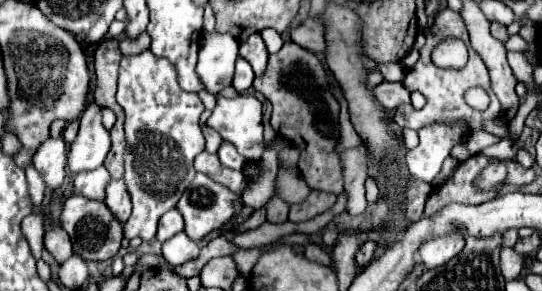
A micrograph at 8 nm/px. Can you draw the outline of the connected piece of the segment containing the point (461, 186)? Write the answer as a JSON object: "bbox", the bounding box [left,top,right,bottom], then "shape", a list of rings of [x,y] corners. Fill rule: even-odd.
{"bbox":[424,154,498,216],"shape":[[[474,154],[472,158],[468,158],[466,162],[460,162],[460,166],[456,168],[454,176],[448,178],[442,186],[434,188],[432,196],[426,202],[424,208],[424,216],[432,216],[436,214],[440,208],[444,208],[450,202],[458,202],[458,204],[482,204],[488,198],[496,198],[498,190],[476,190],[474,188],[474,178],[476,174],[480,174],[480,170],[492,162],[492,158],[486,158],[484,154]]]}

